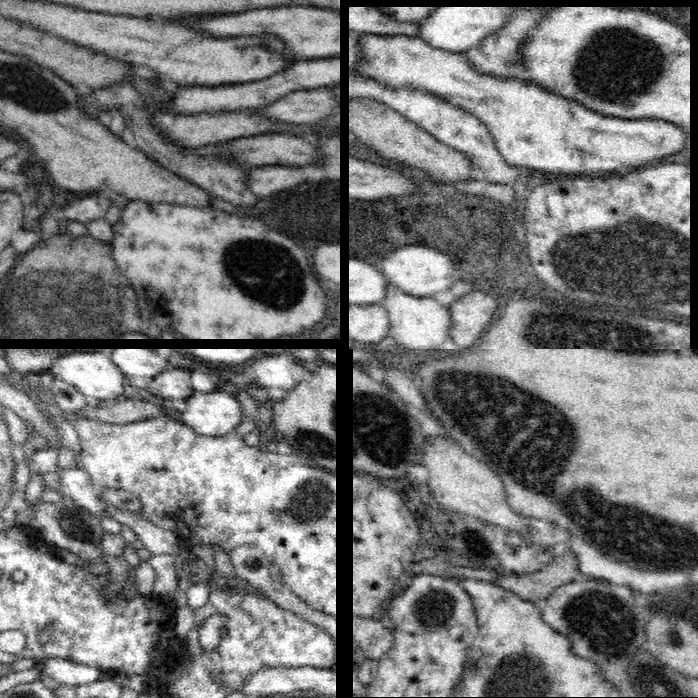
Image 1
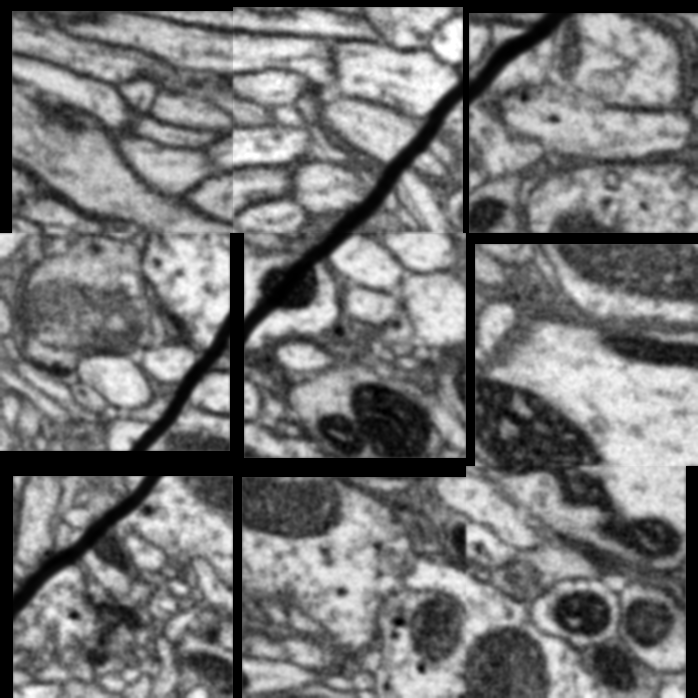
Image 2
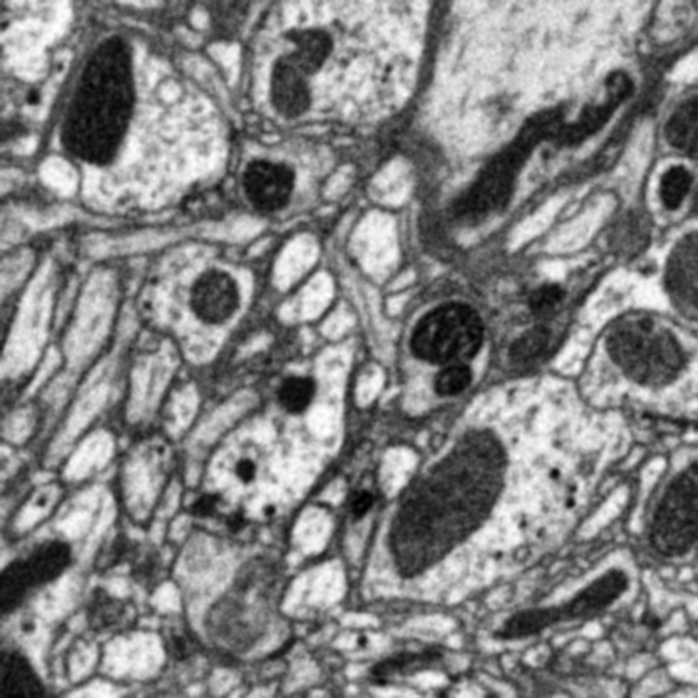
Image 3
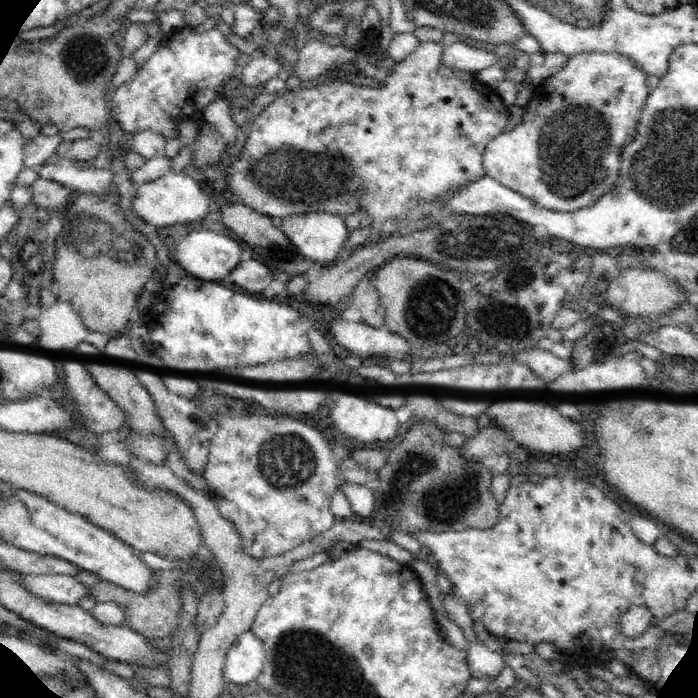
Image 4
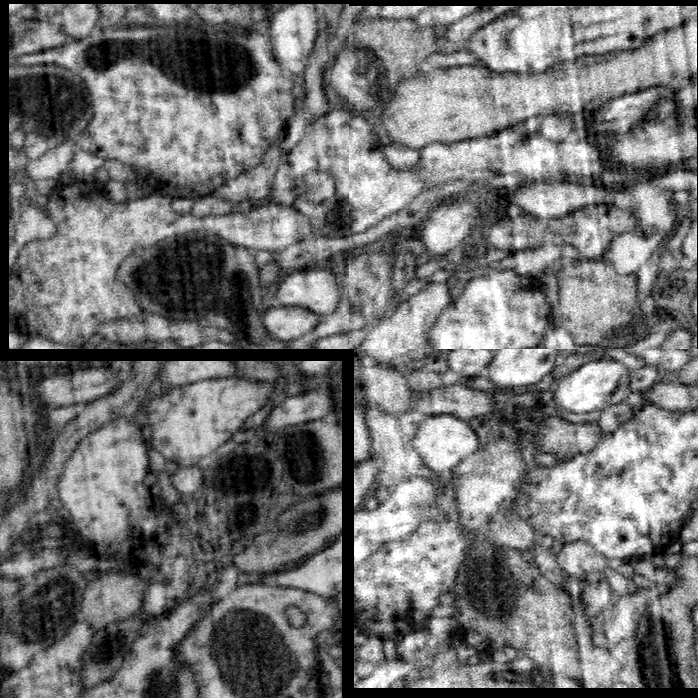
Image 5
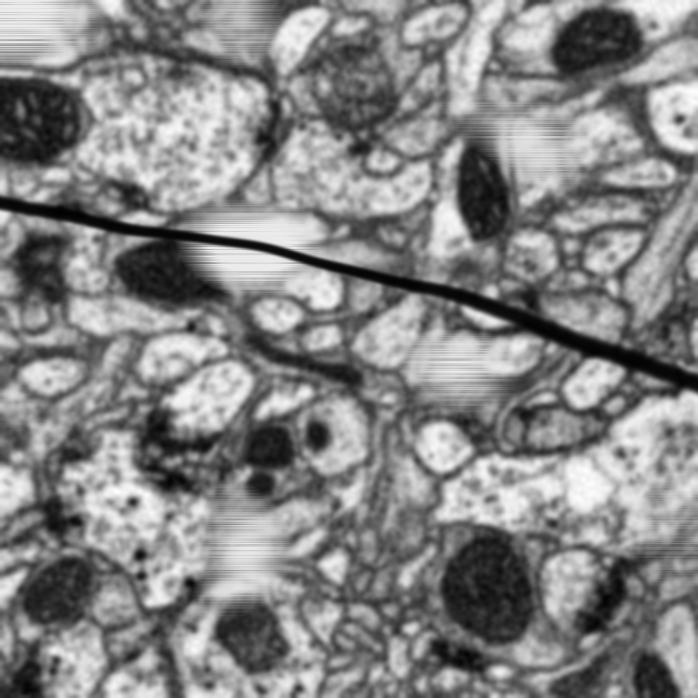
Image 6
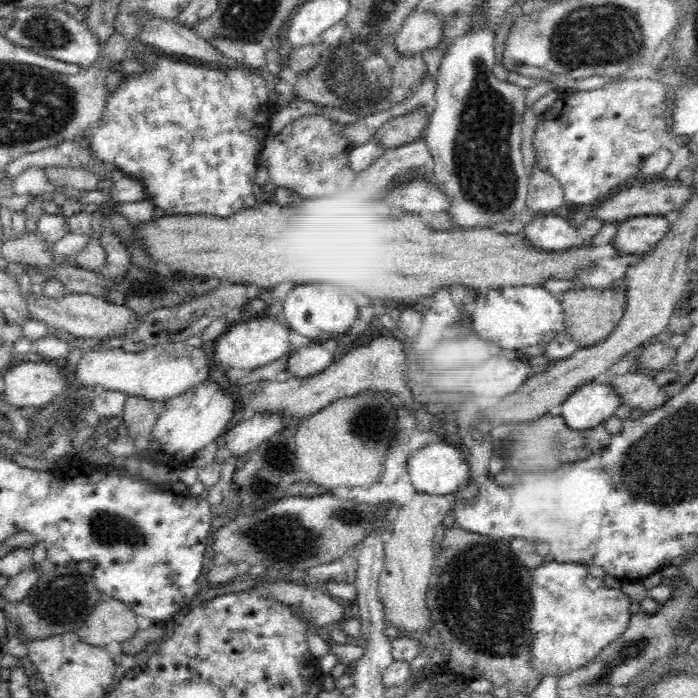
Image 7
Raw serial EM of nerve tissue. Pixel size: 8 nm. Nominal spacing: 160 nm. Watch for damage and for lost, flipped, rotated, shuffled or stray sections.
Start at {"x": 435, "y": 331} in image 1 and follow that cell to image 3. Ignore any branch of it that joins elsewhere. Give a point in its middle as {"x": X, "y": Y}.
{"x": 373, "y": 241}

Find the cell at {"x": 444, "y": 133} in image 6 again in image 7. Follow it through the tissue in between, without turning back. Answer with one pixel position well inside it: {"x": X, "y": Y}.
{"x": 401, "y": 131}

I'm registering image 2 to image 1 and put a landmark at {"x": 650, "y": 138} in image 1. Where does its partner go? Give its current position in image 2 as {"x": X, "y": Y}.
{"x": 650, "y": 133}

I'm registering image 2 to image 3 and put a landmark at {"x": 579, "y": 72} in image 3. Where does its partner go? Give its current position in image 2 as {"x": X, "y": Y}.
{"x": 662, "y": 485}

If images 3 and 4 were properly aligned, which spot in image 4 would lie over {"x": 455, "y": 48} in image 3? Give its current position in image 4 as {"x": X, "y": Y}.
{"x": 630, "y": 489}

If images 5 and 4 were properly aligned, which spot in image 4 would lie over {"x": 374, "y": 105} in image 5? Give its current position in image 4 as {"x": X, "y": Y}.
{"x": 197, "y": 540}

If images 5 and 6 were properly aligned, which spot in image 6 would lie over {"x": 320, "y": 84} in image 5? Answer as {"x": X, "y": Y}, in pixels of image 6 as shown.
{"x": 308, "y": 94}

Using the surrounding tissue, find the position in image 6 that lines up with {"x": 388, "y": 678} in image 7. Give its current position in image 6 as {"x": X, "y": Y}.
{"x": 389, "y": 675}

